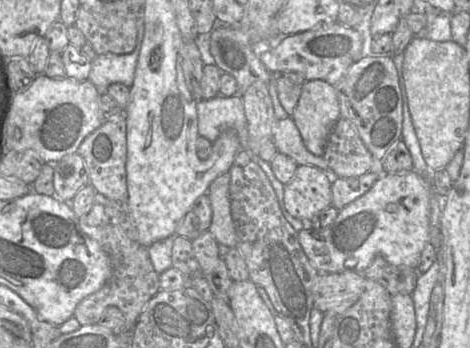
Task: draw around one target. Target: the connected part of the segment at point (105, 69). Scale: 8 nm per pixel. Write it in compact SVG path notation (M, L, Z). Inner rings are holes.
M144 16L137 18L137 42L135 49L128 54L100 54L91 61L88 79L98 91L106 93L112 83L122 83L131 87L134 82L137 60L145 33Z

